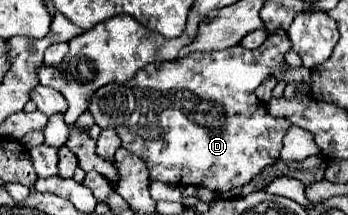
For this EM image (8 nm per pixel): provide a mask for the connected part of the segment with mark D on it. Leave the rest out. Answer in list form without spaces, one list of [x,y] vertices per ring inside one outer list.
[[[284,28],[268,34],[264,44],[256,50],[246,50],[240,44],[212,50],[212,52],[192,52],[182,60],[148,64],[138,72],[138,76],[124,84],[106,84],[98,88],[88,104],[88,112],[100,128],[114,128],[122,140],[122,148],[144,158],[150,168],[150,178],[166,184],[202,184],[204,188],[224,194],[232,188],[248,184],[262,168],[270,166],[280,150],[282,140],[292,123],[286,118],[272,118],[266,112],[266,104],[260,102],[254,90],[270,76],[276,80],[296,84],[298,94],[312,96],[310,70],[300,66],[292,68],[286,64],[284,54],[292,48]]]

